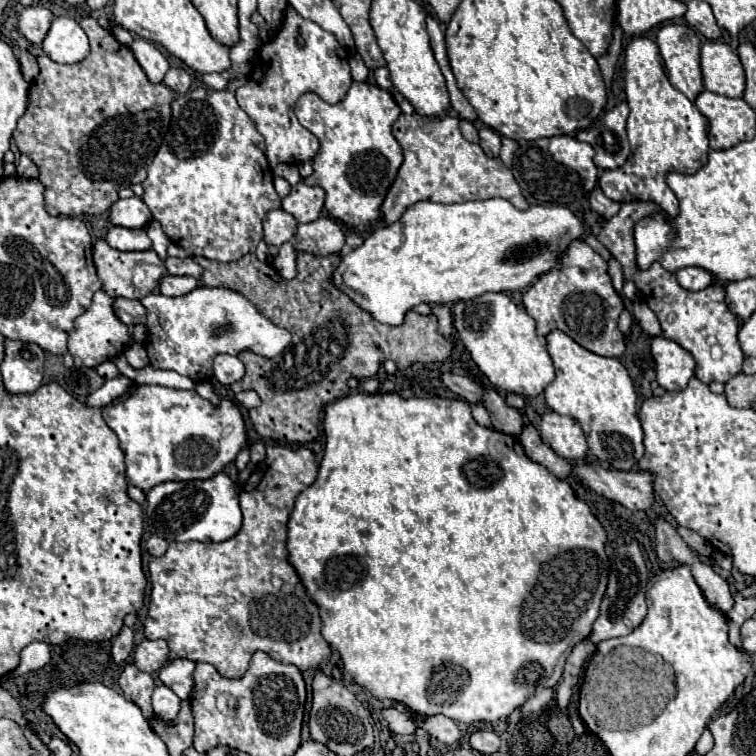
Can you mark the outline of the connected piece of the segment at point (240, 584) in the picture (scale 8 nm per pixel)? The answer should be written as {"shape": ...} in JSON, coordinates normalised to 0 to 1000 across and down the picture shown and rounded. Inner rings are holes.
{"shape":[[[353,590],[353,606],[348,611],[340,614],[340,619],[335,622],[332,632],[327,635],[327,640],[319,648],[316,656],[316,667],[321,675],[321,696],[319,701],[298,717],[226,717],[224,728],[210,735],[210,738],[200,738],[197,743],[197,759],[200,759],[200,796],[197,796],[197,810],[194,817],[189,823],[189,836],[197,847],[218,847],[224,854],[224,868],[221,873],[229,876],[234,870],[247,870],[255,876],[274,876],[282,878],[298,897],[319,897],[329,881],[329,873],[335,868],[335,862],[351,862],[353,868],[358,868],[361,873],[372,876],[372,878],[388,878],[396,886],[419,886],[425,884],[430,876],[435,876],[438,868],[438,854],[435,849],[425,841],[425,817],[422,817],[422,802],[409,791],[390,749],[382,741],[382,728],[380,728],[380,693],[382,693],[382,680],[390,669],[390,659],[396,656],[396,651],[401,651],[403,646],[409,646],[414,640],[414,635],[419,632],[419,611],[417,603],[409,593],[403,590],[393,590],[393,593],[380,593],[380,590]]]}

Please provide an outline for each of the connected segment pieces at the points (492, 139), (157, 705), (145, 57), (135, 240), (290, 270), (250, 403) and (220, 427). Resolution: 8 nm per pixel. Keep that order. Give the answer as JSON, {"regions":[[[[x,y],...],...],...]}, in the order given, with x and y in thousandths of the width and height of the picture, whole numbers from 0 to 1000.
{"regions":[[[[639,167],[634,173],[634,193],[642,198],[644,206],[660,206],[660,196],[663,196],[663,183],[657,175],[652,175],[649,169]]],[[[208,907],[202,915],[202,939],[210,952],[229,952],[237,944],[237,923],[221,907]]],[[[181,50],[171,63],[173,63],[176,74],[181,77],[184,87],[189,90],[189,95],[194,98],[194,103],[202,111],[216,108],[216,103],[224,93],[224,82],[221,82],[218,71],[202,56],[194,56],[189,50]]],[[[147,299],[139,317],[144,325],[149,325],[155,331],[165,331],[165,333],[200,328],[200,317],[189,302],[173,304],[173,302],[163,302],[163,299]]],[[[385,320],[372,323],[369,336],[361,341],[361,352],[380,370],[390,365],[390,328]]],[[[321,516],[311,524],[311,529],[321,537],[321,540],[335,540],[335,537],[343,537],[343,524],[335,519],[335,516]]],[[[181,508],[171,516],[168,524],[136,540],[136,556],[157,579],[157,590],[165,601],[168,638],[187,646],[189,651],[224,635],[282,632],[300,614],[306,614],[321,593],[329,593],[327,561],[324,561],[319,537],[311,529],[300,529],[300,526],[290,529],[290,534],[284,537],[276,529],[266,526],[258,516],[231,516],[218,511]]]]}

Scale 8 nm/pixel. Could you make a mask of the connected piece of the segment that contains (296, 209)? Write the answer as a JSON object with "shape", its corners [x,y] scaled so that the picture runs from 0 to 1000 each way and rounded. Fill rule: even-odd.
{"shape":[[[401,238],[385,249],[385,254],[374,262],[372,275],[385,280],[393,294],[414,294],[425,286],[430,267],[430,251],[425,246],[409,246]]]}

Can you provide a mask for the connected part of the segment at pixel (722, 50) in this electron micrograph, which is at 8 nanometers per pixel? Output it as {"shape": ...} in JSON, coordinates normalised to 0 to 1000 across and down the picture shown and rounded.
{"shape":[[[935,53],[927,63],[927,93],[930,111],[935,119],[962,127],[980,130],[985,119],[985,95],[975,69],[951,53]]]}

